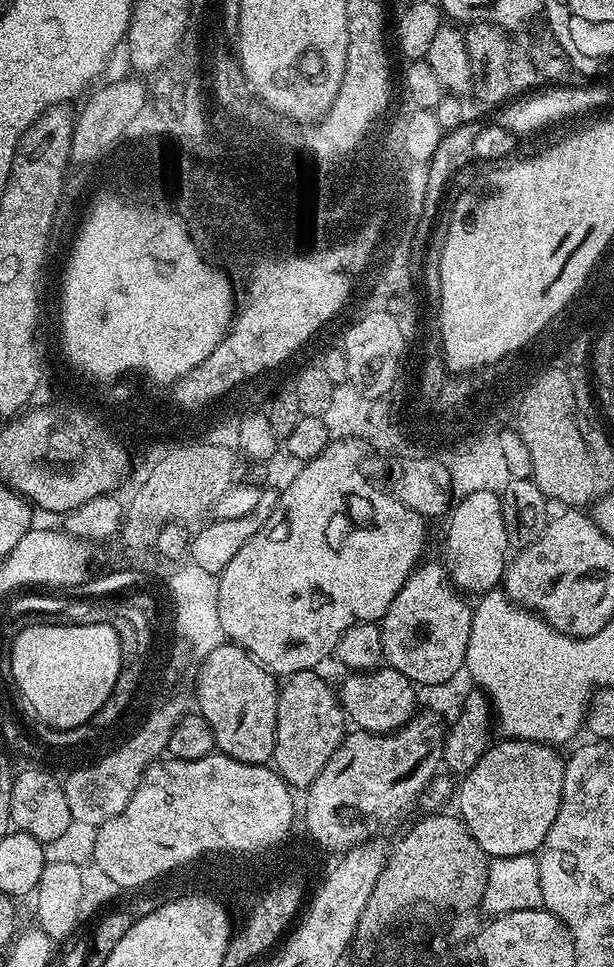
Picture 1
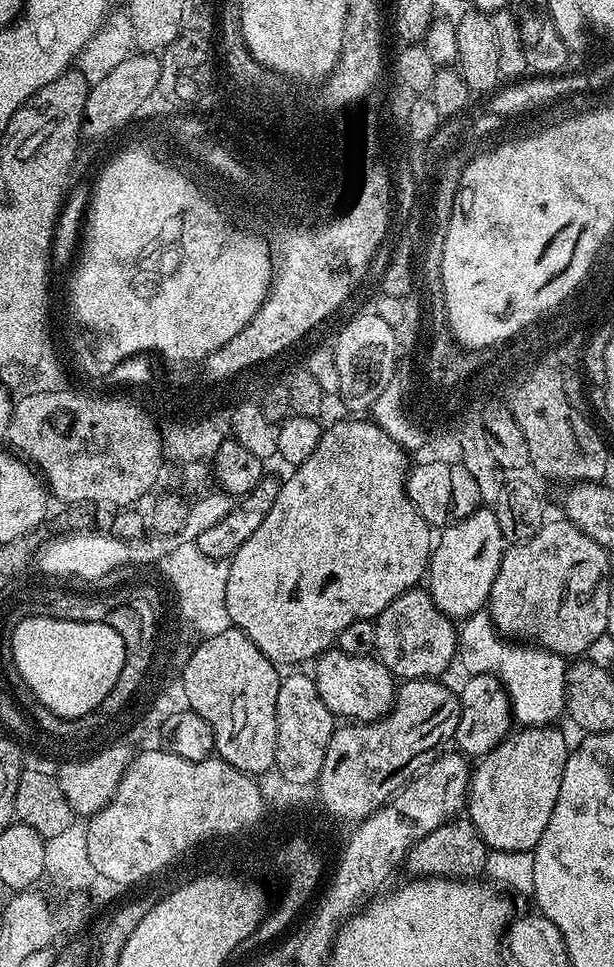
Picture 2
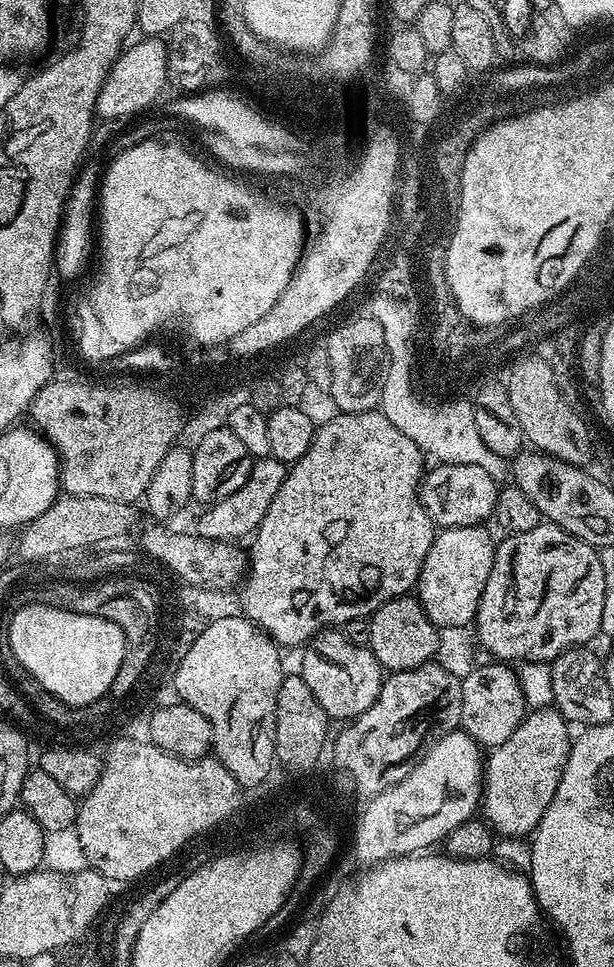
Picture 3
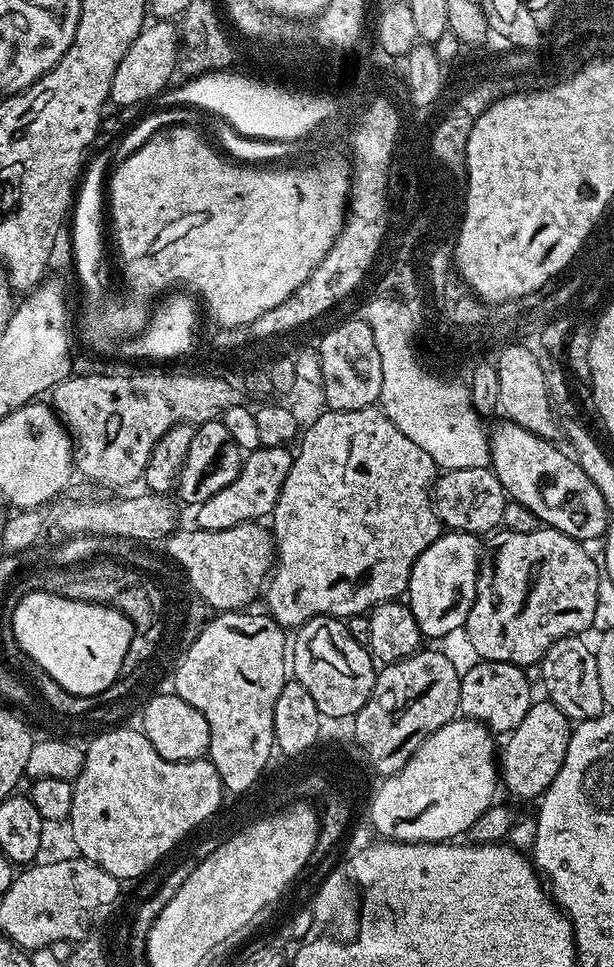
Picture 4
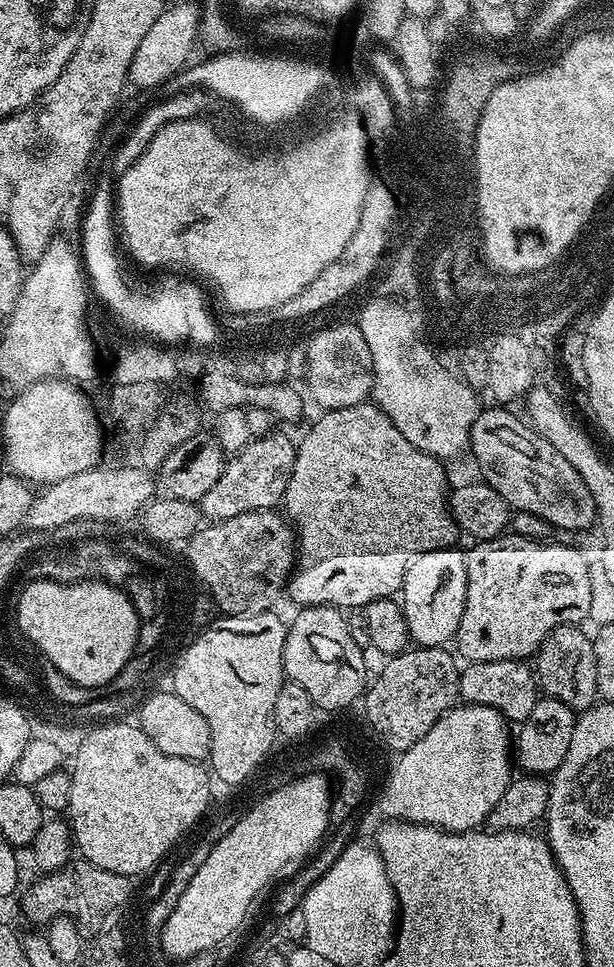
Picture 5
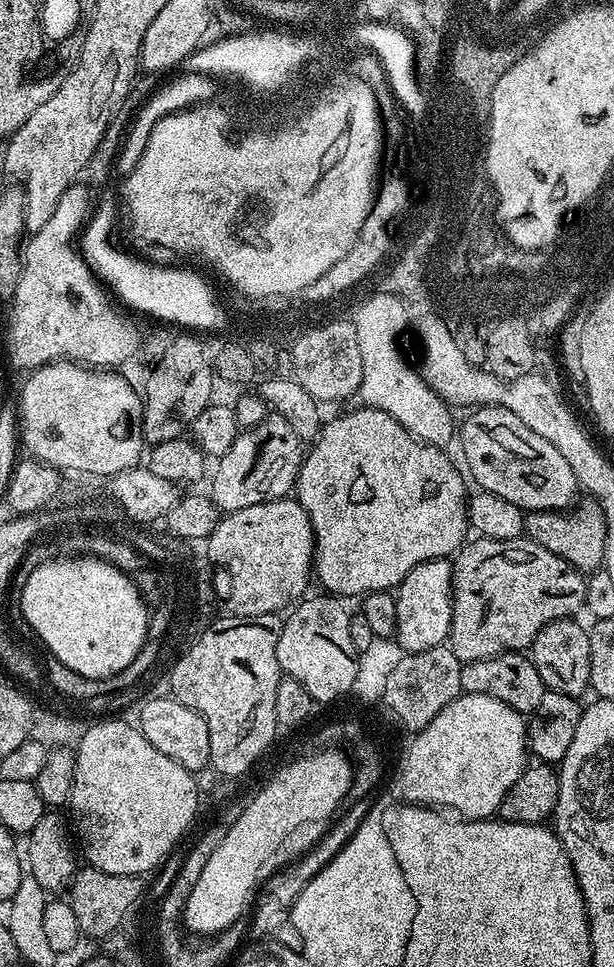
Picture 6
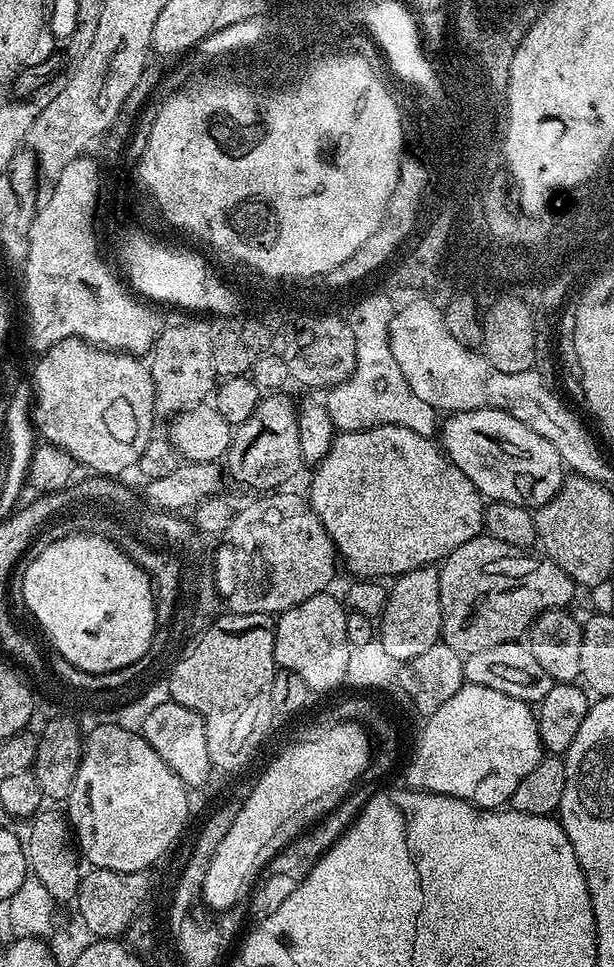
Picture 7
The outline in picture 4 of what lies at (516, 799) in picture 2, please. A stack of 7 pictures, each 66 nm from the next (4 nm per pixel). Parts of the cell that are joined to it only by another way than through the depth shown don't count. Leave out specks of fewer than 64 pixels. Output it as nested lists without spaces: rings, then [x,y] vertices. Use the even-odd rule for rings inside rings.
[[[547,698],[537,699],[530,706],[526,718],[518,722],[518,726],[512,732],[507,733],[505,744],[502,744],[502,751],[498,756],[498,776],[502,781],[502,788],[512,796],[517,796],[520,800],[532,800],[544,795],[544,791],[558,778],[558,770],[562,770],[562,762],[566,762],[566,746],[570,746],[573,725],[569,718],[551,703]]]

